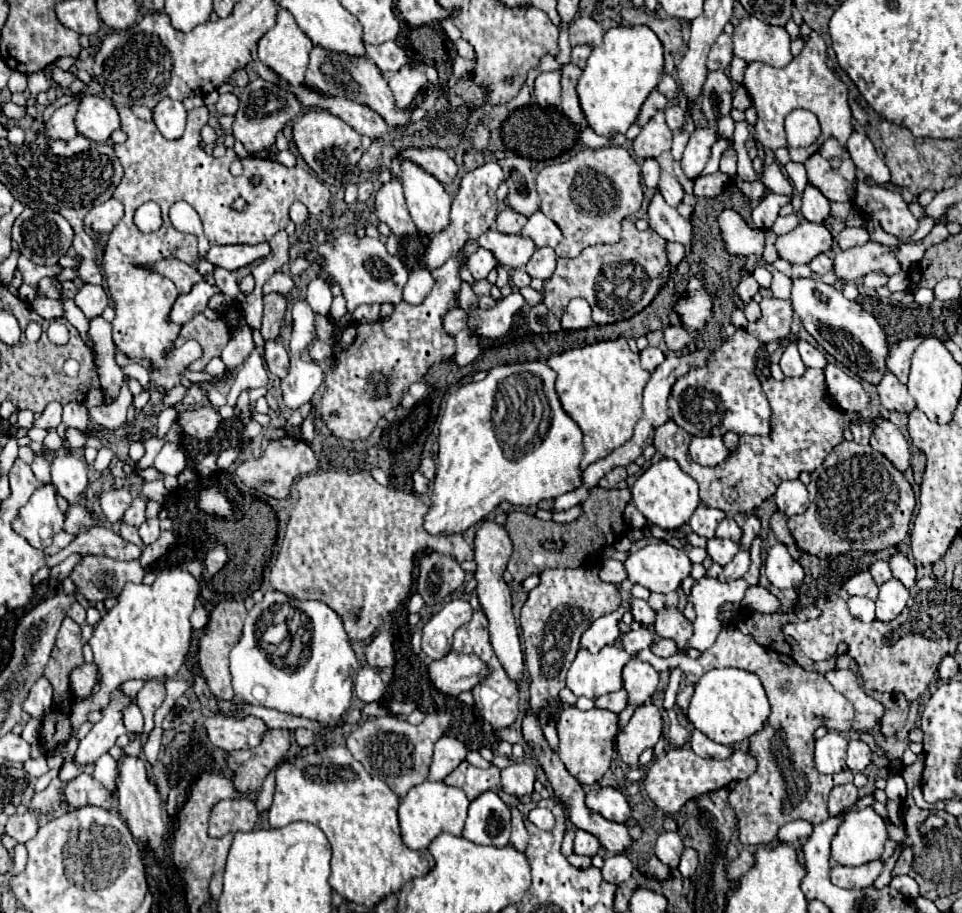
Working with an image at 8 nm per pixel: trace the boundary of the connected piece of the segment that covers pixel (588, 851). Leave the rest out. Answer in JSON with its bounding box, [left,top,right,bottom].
[573,830,601,856]

